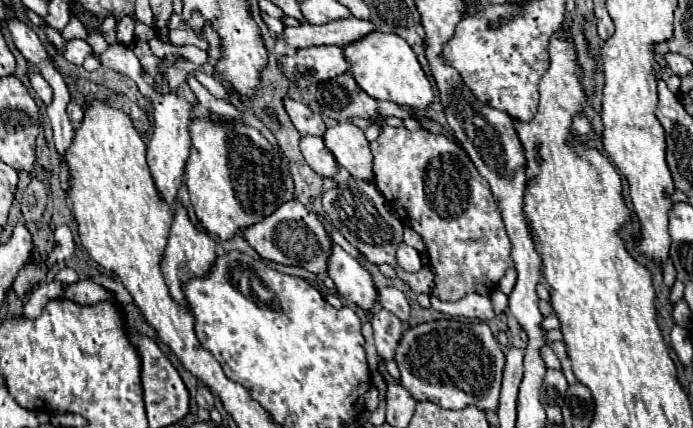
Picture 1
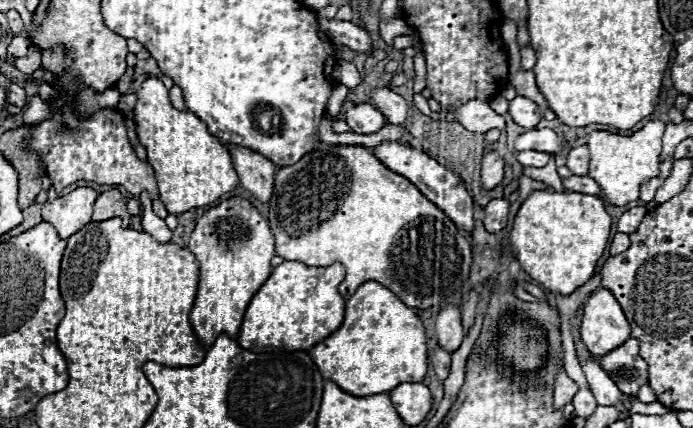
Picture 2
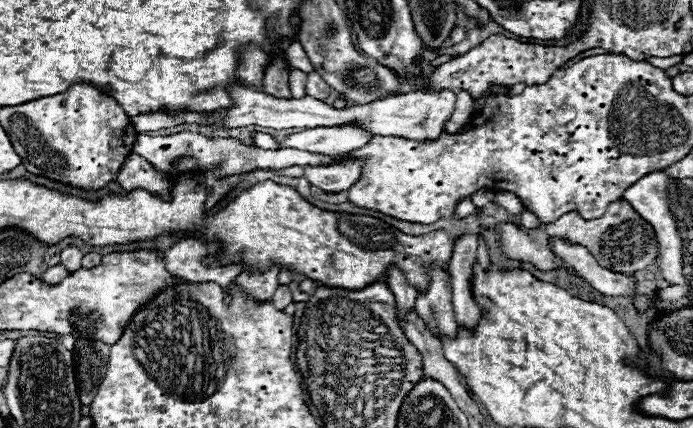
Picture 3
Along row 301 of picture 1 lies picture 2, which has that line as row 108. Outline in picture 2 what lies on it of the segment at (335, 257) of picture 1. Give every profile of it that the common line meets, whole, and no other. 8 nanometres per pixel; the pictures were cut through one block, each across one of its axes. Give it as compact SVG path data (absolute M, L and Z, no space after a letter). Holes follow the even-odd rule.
M360 102L360 104L350 106L344 112L344 120L354 132L360 132L360 134L378 132L386 124L384 116L368 102Z

